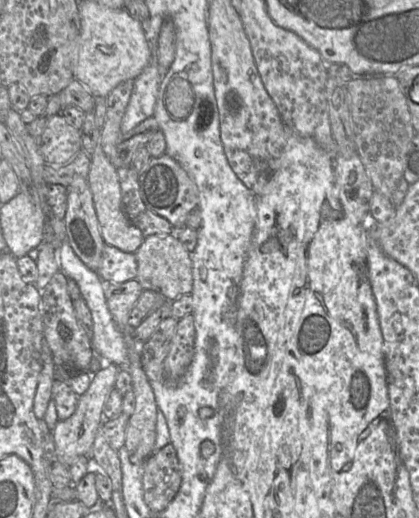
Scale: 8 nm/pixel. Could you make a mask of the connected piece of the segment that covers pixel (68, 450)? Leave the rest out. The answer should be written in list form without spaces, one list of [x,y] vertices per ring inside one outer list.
[[[105,363],[98,372],[92,374],[90,386],[83,395],[79,396],[78,406],[74,414],[66,420],[58,419],[53,430],[53,437],[58,457],[67,466],[71,466],[79,456],[91,454],[96,434],[104,421],[102,414],[104,403],[115,387],[119,371],[120,367]]]

